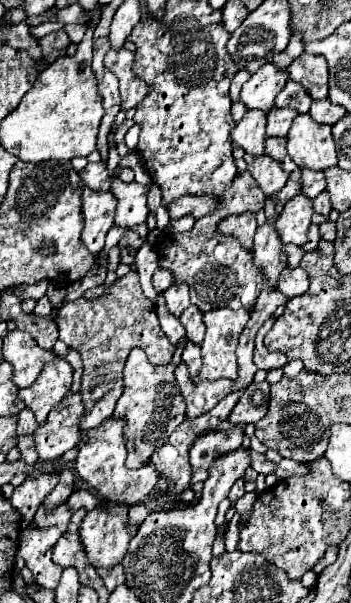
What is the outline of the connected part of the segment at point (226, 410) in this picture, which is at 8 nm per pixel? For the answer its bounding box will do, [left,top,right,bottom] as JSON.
[152,390,244,500]

